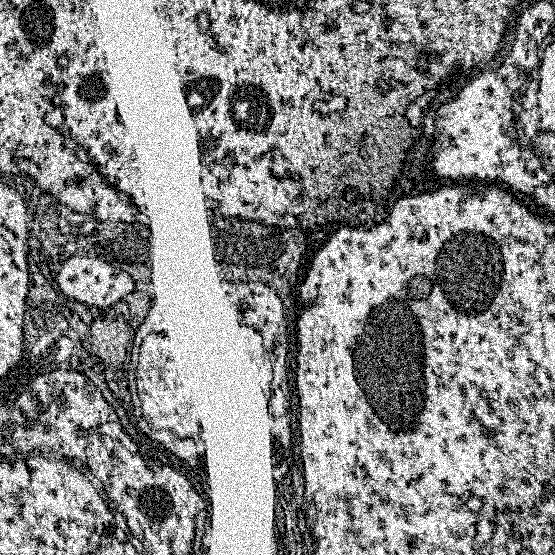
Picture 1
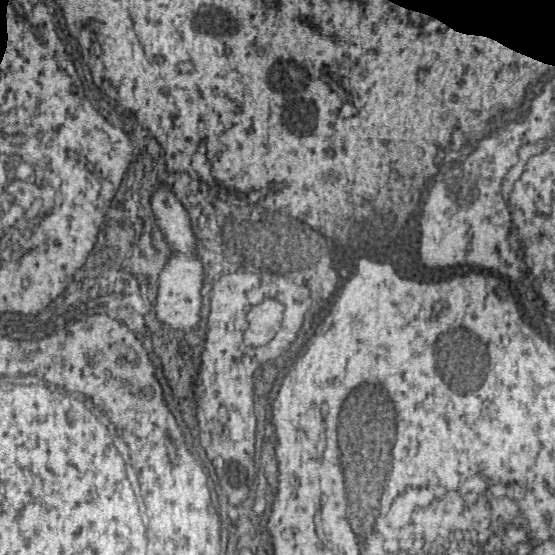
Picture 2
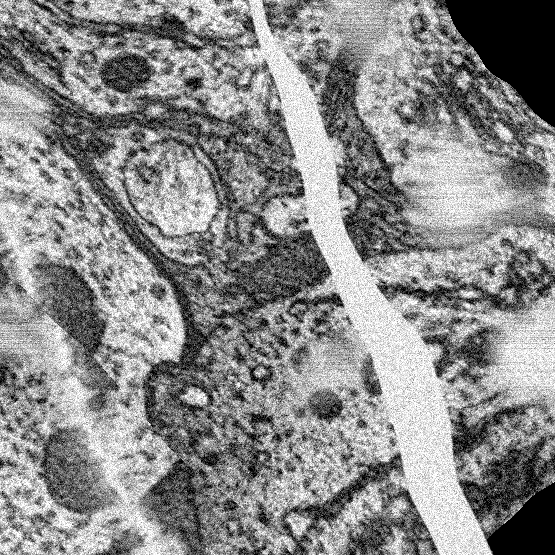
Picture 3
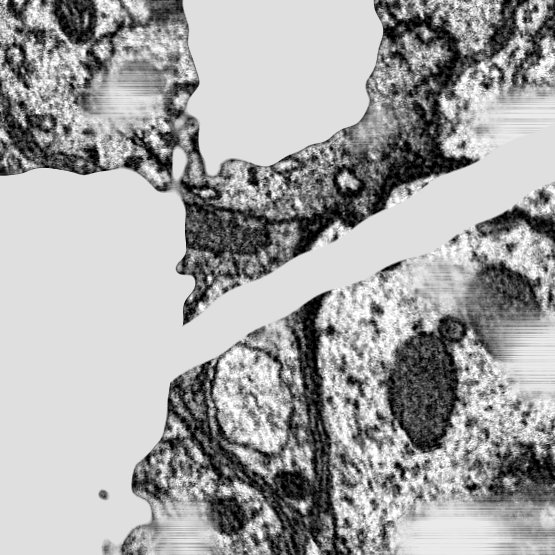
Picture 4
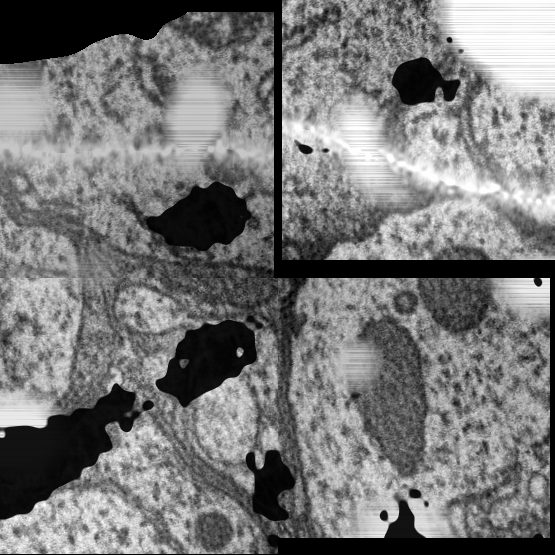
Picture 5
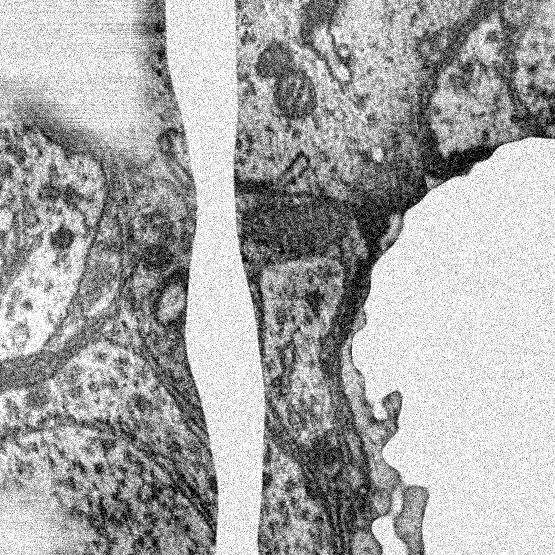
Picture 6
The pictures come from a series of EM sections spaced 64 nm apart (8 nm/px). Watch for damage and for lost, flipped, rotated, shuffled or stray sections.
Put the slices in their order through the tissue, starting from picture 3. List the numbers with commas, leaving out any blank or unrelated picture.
3, 4, 1, 5, 6, 2

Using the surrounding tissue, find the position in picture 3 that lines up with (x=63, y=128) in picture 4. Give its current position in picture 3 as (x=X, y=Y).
(x=512, y=255)

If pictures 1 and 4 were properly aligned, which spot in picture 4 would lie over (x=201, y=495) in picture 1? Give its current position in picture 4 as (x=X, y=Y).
(x=279, y=515)

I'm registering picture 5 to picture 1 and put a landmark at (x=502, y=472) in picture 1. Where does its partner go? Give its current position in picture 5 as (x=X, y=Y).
(x=484, y=485)

